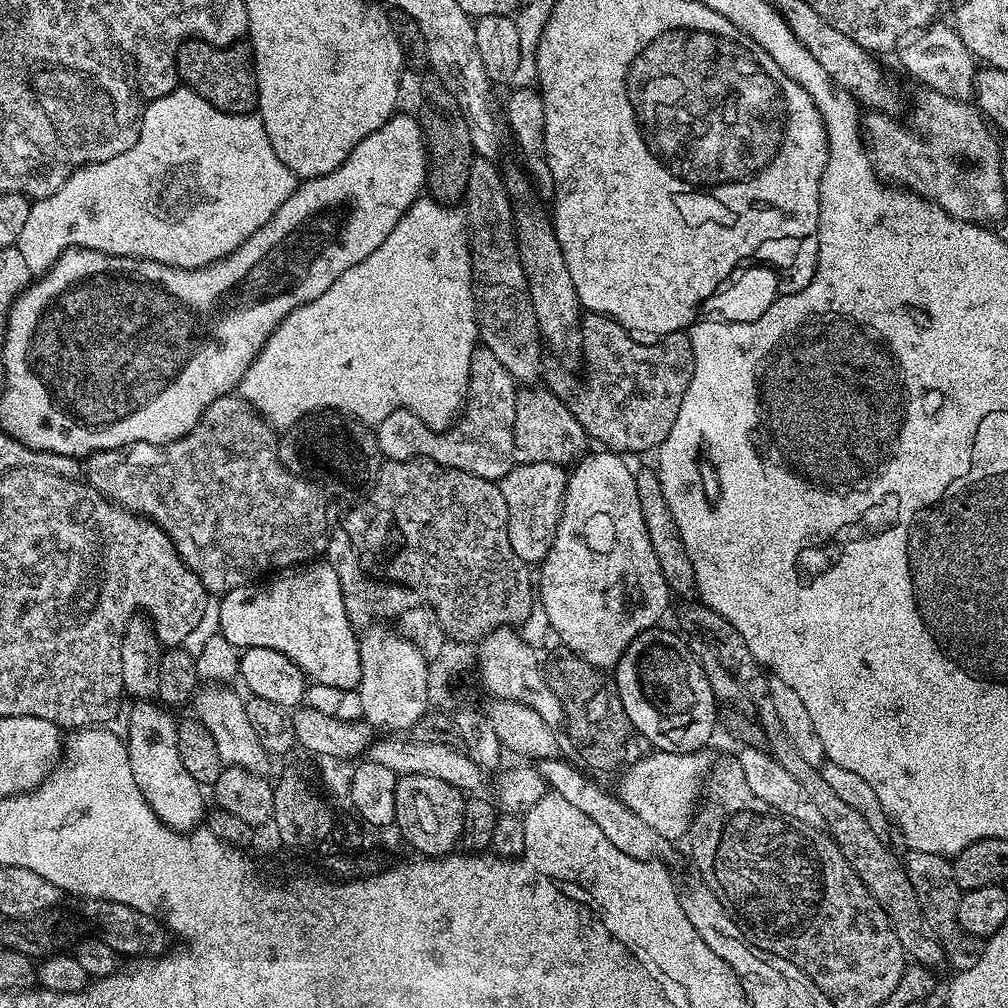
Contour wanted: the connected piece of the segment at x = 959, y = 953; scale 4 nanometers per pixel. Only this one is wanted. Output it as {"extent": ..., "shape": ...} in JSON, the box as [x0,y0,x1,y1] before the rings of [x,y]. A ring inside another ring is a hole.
{"extent":[902,850,982,972],"shape":[[[908,850],[905,853],[902,856],[902,863],[906,870],[906,878],[910,878],[910,886],[914,886],[916,891],[918,906],[924,915],[927,931],[936,937],[944,951],[945,961],[949,965],[952,963],[956,972],[970,970],[970,966],[974,966],[974,962],[978,962],[982,955],[982,944],[959,925],[958,908],[962,893],[958,882],[954,882],[951,859],[940,855],[939,852]]]}

